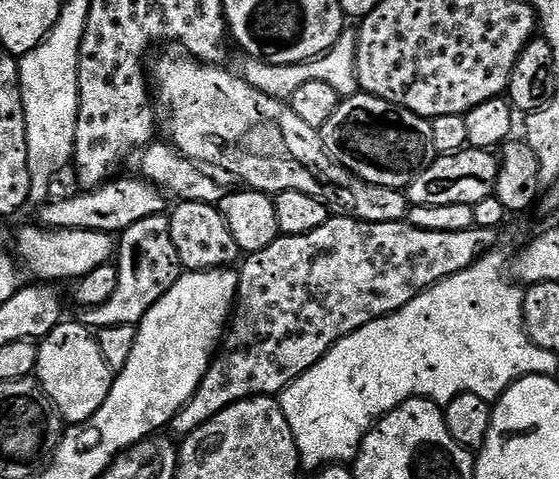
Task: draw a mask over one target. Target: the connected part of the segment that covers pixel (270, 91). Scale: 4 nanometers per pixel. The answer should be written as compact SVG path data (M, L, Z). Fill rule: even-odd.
M344 29L343 35L333 44L331 50L325 51L317 58L310 58L308 62L298 62L292 66L271 66L268 62L259 62L256 58L244 57L241 77L253 88L265 92L265 96L280 100L290 100L293 92L301 88L301 84L309 84L309 80L321 80L321 84L329 84L339 93L340 99L352 98L360 93L357 80L357 40L358 33L354 29Z

